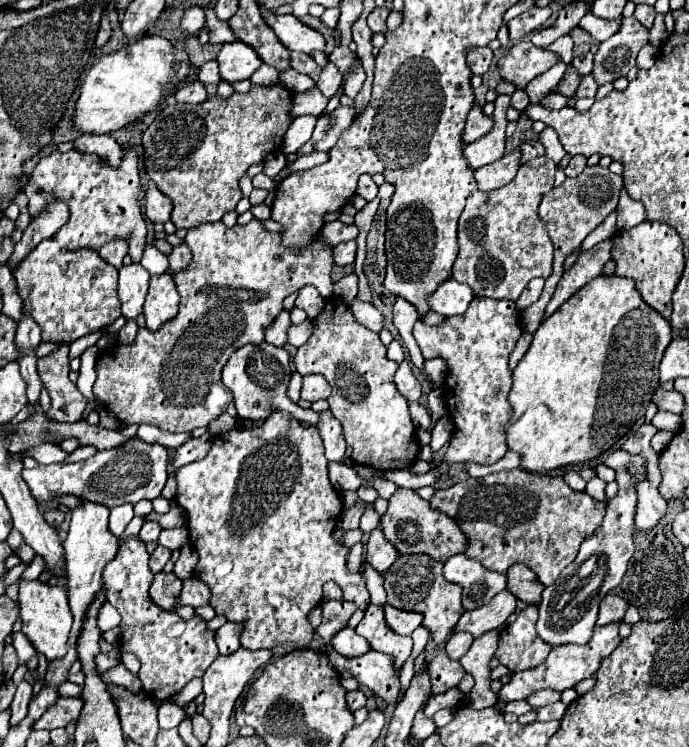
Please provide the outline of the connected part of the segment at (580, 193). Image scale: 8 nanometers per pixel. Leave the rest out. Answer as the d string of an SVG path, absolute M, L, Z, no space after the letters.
M594 166L594 168L586 168L580 176L576 178L566 178L558 188L552 188L540 202L540 218L546 222L548 226L548 234L554 242L554 248L556 248L556 254L554 254L554 272L552 276L546 280L546 286L542 290L542 296L538 302L534 302L524 314L522 314L522 328L530 334L534 334L538 330L538 326L542 324L542 318L544 318L544 310L546 310L546 304L550 302L552 294L554 294L554 288L558 284L558 280L562 278L564 274L564 258L568 254L572 254L580 242L612 212L612 208L616 208L618 204L619 194L616 193L616 185L623 185L623 177L614 174L608 170L608 168L600 168L600 166Z

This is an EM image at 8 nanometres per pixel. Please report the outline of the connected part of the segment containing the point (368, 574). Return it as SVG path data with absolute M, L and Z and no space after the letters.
M368 562L362 564L362 574L364 574L364 578L366 578L366 586L368 586L368 590L370 590L372 604L384 608L384 606L386 606L386 590L384 590L384 580L382 580L382 576L380 576Z

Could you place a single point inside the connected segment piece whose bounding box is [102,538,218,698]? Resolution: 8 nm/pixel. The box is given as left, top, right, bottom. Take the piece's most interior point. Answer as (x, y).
(172, 651)

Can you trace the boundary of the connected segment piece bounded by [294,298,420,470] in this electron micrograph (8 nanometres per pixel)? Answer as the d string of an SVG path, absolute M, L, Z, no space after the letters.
M326 298L322 312L312 318L312 328L314 328L312 336L306 344L298 348L294 356L294 364L302 376L322 374L332 386L332 394L328 396L330 412L342 424L342 434L346 444L354 448L352 460L360 466L370 466L374 470L408 468L416 460L420 446L414 434L414 424L410 420L408 400L394 386L394 374L398 364L386 358L386 346L382 346L378 334L358 324L352 310L338 298L332 298L332 300Z

